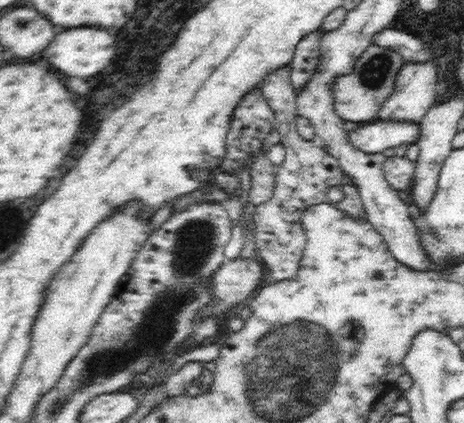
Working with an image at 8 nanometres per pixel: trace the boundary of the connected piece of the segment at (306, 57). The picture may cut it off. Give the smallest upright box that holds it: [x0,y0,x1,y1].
[291,30,325,92]

